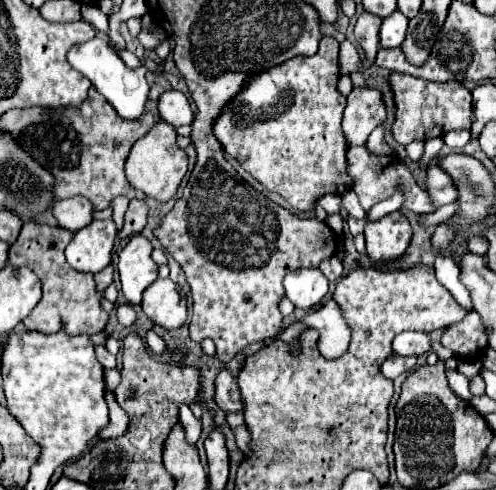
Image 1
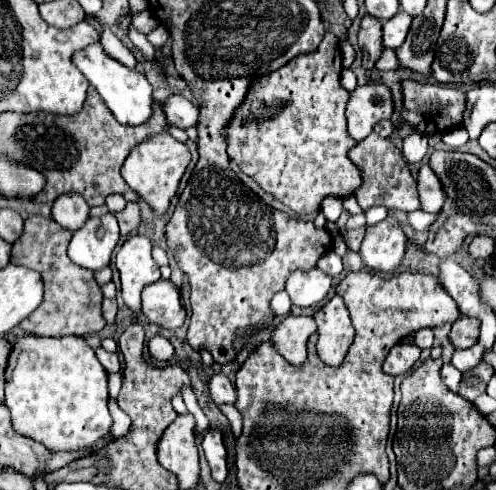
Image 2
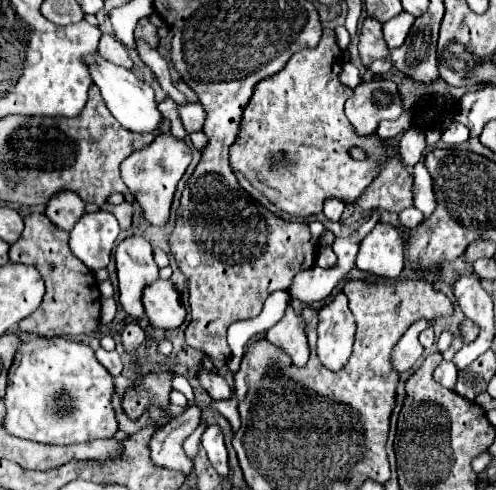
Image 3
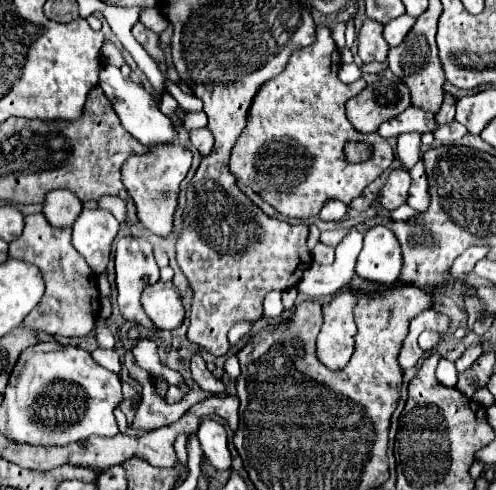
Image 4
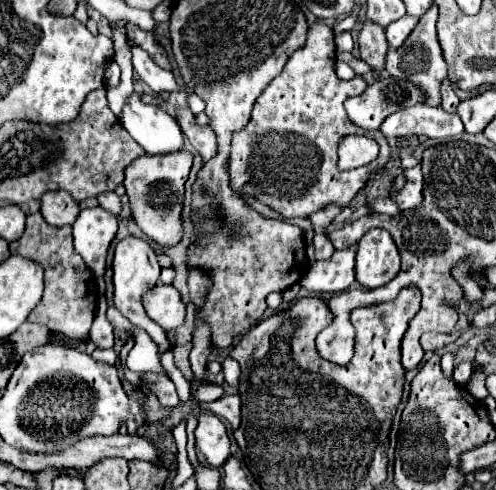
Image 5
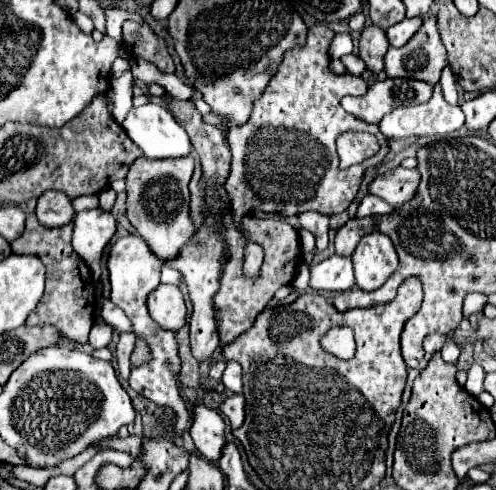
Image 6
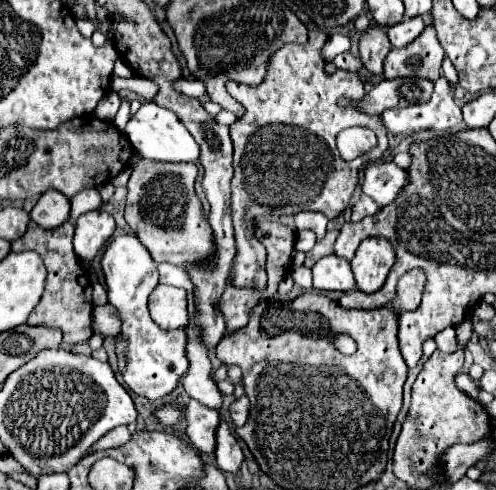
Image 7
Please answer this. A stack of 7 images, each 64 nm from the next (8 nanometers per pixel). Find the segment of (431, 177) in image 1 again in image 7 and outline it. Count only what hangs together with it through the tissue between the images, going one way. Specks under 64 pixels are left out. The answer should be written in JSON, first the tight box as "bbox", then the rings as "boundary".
{"bbox":[362,162,408,204],"boundary":[[[394,162],[370,164],[364,170],[362,192],[370,196],[376,204],[390,204],[396,198],[396,192],[406,184],[408,176],[404,176],[404,168],[398,168]]]}

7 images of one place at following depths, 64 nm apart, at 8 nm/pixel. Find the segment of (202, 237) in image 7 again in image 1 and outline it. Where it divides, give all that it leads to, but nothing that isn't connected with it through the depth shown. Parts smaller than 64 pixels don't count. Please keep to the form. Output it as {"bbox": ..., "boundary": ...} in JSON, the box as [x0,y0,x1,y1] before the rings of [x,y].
{"bbox":[126,122,188,204],"boundary":[[[162,122],[132,146],[132,152],[126,160],[126,178],[132,188],[142,190],[146,196],[152,196],[160,204],[166,204],[176,194],[186,174],[186,168],[188,168],[188,154],[178,146],[176,130],[170,124]]]}

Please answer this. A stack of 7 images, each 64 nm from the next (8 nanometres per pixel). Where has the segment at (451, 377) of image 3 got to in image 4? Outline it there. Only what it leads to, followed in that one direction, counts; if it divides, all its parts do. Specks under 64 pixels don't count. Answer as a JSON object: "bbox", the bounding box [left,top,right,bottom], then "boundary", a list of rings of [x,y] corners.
{"bbox":[436,358,458,386],"boundary":[[[446,358],[440,360],[440,364],[438,364],[438,368],[436,368],[436,376],[438,376],[438,380],[440,380],[442,384],[446,384],[446,386],[454,386],[456,380],[458,380],[458,374],[456,374],[456,370],[454,370],[454,364],[452,364],[450,360],[446,360]]]}

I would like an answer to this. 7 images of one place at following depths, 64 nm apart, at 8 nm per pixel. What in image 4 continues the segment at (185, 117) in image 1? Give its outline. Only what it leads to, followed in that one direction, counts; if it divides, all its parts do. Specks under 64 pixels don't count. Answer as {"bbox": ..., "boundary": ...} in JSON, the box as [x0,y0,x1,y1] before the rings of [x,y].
{"bbox":[184,110,206,130],"boundary":[[[200,110],[200,112],[186,112],[184,124],[186,124],[186,130],[202,128],[202,126],[206,126],[206,116],[204,116],[202,110]]]}

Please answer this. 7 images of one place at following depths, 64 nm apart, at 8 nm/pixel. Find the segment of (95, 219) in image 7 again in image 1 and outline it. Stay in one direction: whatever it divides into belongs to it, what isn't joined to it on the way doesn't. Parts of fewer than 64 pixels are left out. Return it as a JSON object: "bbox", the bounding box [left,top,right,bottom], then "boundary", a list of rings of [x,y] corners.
{"bbox":[66,220,114,272],"boundary":[[[92,220],[88,226],[78,230],[66,248],[66,260],[80,272],[100,272],[110,264],[114,240],[114,220]]]}

